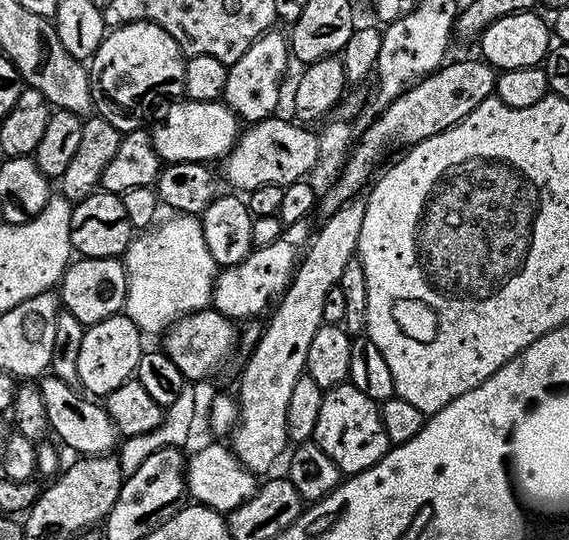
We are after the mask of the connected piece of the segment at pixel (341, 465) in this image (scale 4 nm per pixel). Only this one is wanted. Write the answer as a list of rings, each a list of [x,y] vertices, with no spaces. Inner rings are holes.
[[[350,381],[323,392],[313,440],[344,475],[350,476],[368,470],[373,464],[377,464],[377,460],[387,455],[391,441],[389,436],[385,436],[379,408],[380,403],[365,396],[365,392],[360,392]]]

